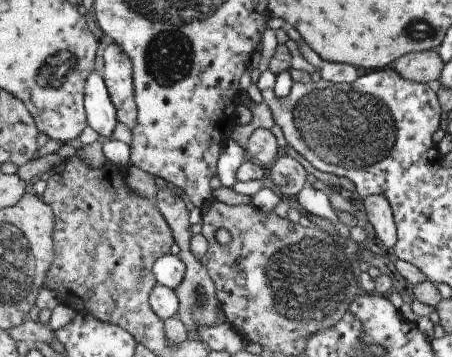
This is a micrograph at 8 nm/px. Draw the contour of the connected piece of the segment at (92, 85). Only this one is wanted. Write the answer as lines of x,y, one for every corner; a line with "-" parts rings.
94,71
91,72
85,82
85,97
83,107
87,115
87,125
94,129
98,135
111,138
111,131
115,127
115,110
112,101
109,101
109,91
105,91
105,81

